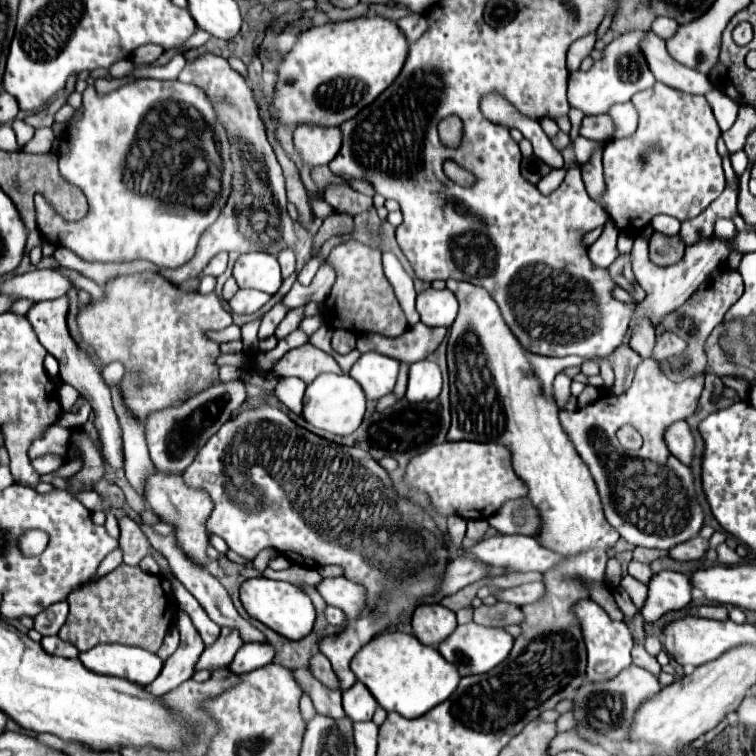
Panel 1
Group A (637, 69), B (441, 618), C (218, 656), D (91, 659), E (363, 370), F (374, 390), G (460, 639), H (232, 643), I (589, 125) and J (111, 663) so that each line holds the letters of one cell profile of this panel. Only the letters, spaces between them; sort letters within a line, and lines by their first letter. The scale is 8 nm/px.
A
B
C H
D J
E F
G
I

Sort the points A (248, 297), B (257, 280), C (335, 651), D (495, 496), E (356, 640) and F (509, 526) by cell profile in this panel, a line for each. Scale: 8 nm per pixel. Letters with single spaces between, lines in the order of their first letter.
A
B
C E
D
F

